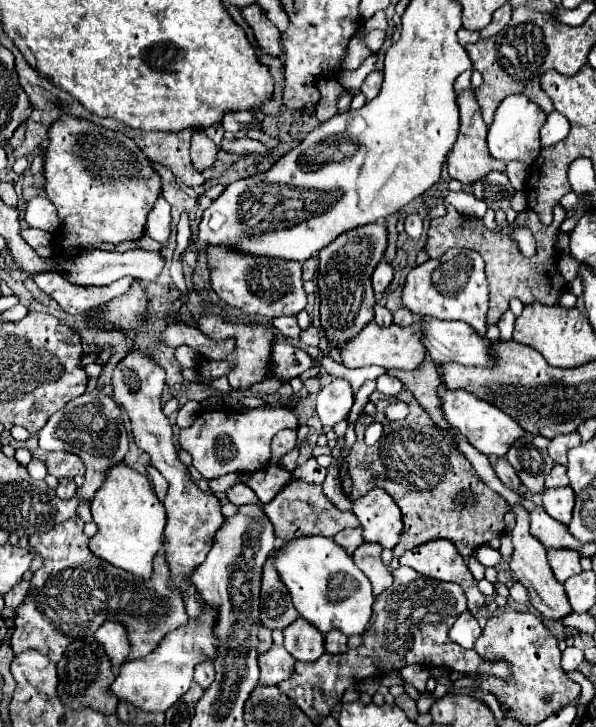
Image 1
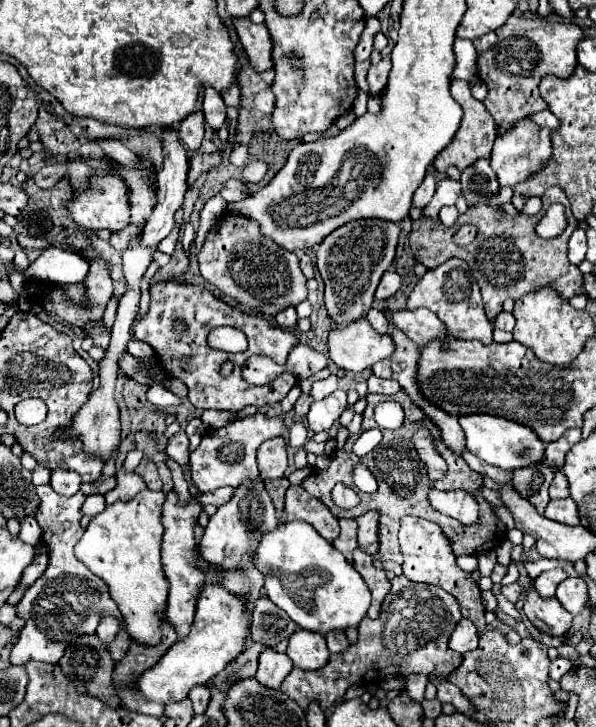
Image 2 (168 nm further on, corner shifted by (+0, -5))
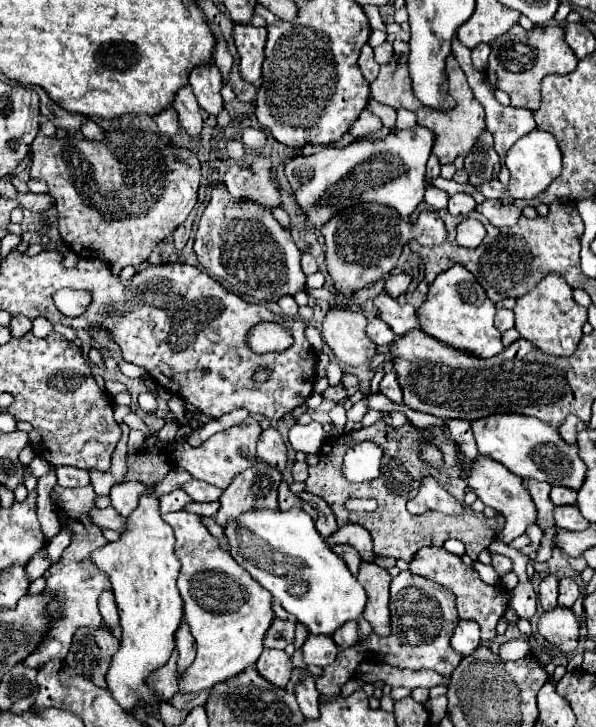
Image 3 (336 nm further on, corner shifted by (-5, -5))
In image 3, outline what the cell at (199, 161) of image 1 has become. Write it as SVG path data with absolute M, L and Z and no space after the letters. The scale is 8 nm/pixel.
M182 87L176 95L176 101L174 101L174 109L178 111L178 119L180 119L180 125L186 129L186 133L190 137L200 137L200 131L204 127L204 119L200 115L200 107L194 99L194 93L190 91L190 87Z

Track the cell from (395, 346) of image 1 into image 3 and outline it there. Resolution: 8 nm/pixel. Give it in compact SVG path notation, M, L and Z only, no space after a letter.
M352 309L330 311L322 323L322 337L328 341L328 347L334 351L336 359L346 365L352 365L352 367L370 363L376 353L374 341L370 341L366 335L366 317L362 311L352 311Z

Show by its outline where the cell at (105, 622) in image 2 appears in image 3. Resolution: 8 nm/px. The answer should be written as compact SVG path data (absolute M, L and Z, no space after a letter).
M104 591L98 599L100 603L100 613L102 613L102 619L104 619L104 625L110 629L110 627L116 627L120 623L120 615L118 615L118 607L116 607L116 601L114 601L114 595L112 591Z

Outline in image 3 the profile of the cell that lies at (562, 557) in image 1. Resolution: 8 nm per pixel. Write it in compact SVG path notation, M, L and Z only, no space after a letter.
M546 573L540 581L540 591L538 591L538 599L544 611L550 611L556 607L556 597L558 597L558 577Z

